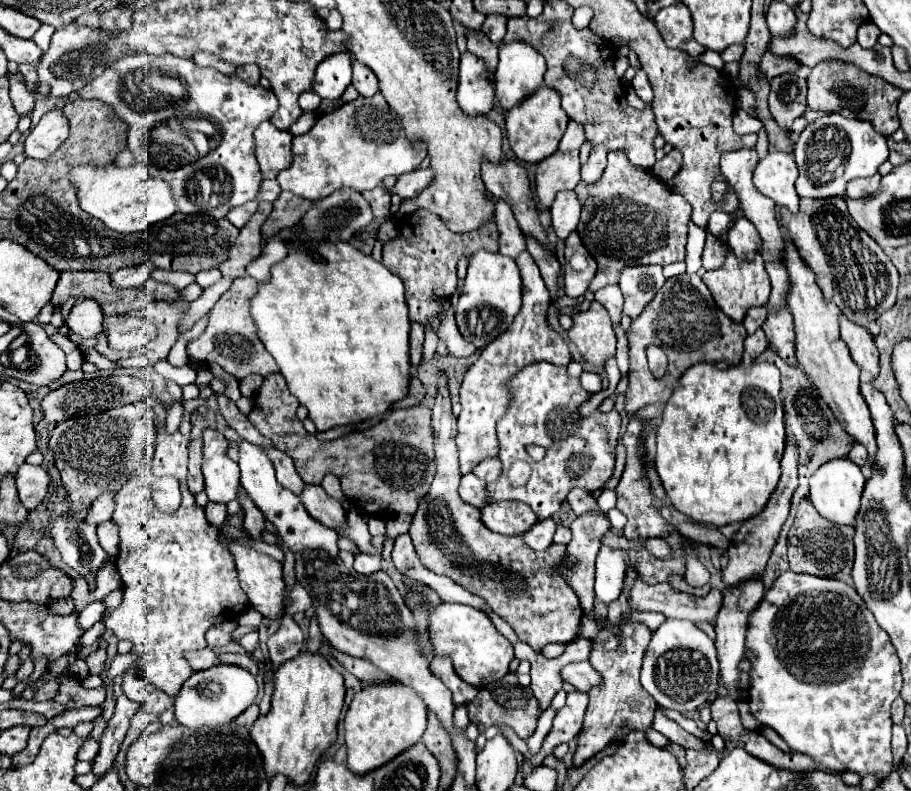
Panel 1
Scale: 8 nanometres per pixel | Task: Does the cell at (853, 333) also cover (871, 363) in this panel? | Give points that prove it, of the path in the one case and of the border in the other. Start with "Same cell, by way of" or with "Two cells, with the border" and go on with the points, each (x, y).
Same cell, by way of (865, 346)

